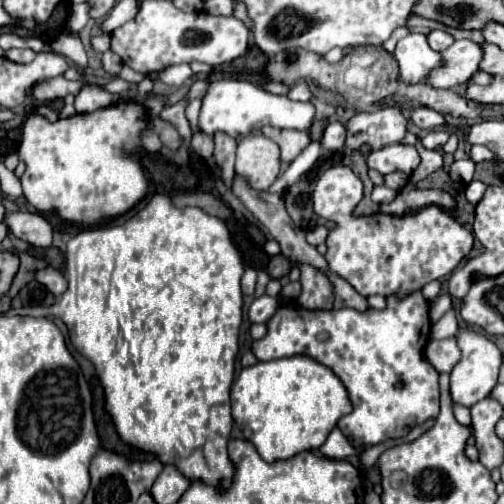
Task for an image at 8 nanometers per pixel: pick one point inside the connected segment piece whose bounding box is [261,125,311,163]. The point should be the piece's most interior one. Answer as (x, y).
(292, 143)

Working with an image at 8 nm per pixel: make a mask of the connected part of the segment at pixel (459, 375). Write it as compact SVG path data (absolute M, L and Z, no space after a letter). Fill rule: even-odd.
M461 327L457 333L457 345L461 349L461 359L459 363L451 369L451 397L455 403L461 403L465 407L475 405L477 401L485 399L491 389L497 385L497 373L501 367L501 351L497 345L487 339L483 333L477 333L469 327Z

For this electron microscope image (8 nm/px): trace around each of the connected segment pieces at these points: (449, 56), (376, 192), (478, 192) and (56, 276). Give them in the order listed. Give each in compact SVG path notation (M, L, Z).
M471 39L455 41L451 47L443 51L445 67L437 69L429 77L429 85L433 87L445 87L453 89L465 83L465 79L479 67L483 59L483 45L475 43Z
M375 187L373 189L373 201L375 203L391 203L393 199L395 199L395 195L397 195L397 191L393 191L393 189L387 189L387 187Z
M471 181L471 183L467 185L467 189L464 190L467 201L473 203L473 205L477 205L477 203L481 201L483 193L485 193L485 183L481 183L481 181Z
M47 267L47 269L37 271L37 281L43 283L57 299L67 291L67 279L63 277L61 271L57 271L53 267Z

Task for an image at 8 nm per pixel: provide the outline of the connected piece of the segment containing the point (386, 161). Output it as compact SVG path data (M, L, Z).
M401 143L377 149L367 157L367 165L371 169L377 169L381 175L389 175L393 171L411 175L419 163L421 163L421 157L417 149L413 145L401 145Z

